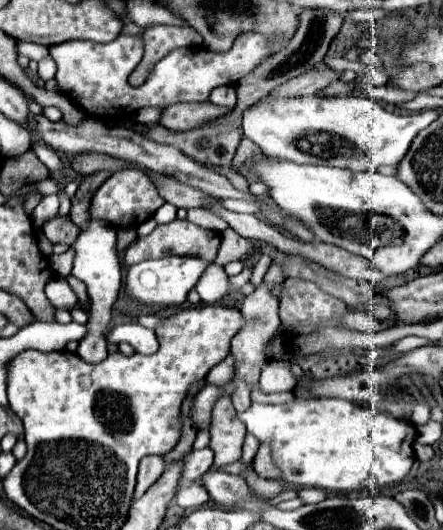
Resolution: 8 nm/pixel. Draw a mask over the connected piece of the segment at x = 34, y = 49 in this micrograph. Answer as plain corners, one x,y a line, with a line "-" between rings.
18,41
18,53
20,53
20,55
26,55
26,57
30,57
30,59
34,59
34,61
42,61
42,59
48,57
50,51
48,51
48,47
38,45
38,43

